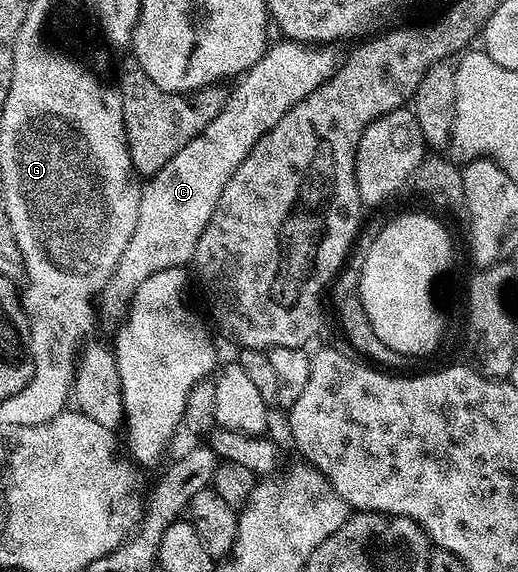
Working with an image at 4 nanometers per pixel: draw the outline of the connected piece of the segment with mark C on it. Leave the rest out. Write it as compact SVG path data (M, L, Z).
M286 38L280 41L280 44L272 43L262 58L234 81L235 89L230 89L225 110L221 110L221 114L217 114L217 118L213 118L213 122L209 122L209 126L205 126L205 130L201 130L201 134L197 134L193 142L177 150L177 154L169 158L169 162L165 162L165 166L156 176L150 177L142 185L141 206L137 210L137 226L133 229L133 238L129 238L129 246L125 246L125 252L121 254L109 282L97 300L98 307L105 315L122 317L130 305L133 294L137 294L137 286L141 286L145 278L153 278L157 270L182 268L194 261L195 247L209 218L213 218L213 210L217 210L221 190L225 190L225 185L229 178L233 178L237 166L241 166L245 154L249 154L249 150L257 146L259 139L269 130L273 130L273 126L277 126L277 122L281 122L284 114L301 98L311 94L317 86L335 73L336 49L332 45L299 44Z

